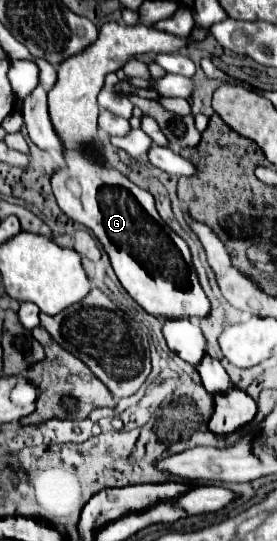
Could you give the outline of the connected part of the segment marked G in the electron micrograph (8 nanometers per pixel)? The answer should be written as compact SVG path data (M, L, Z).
M106 22L98 32L96 44L58 66L58 82L48 92L50 120L58 138L62 140L66 160L66 166L56 170L50 178L58 206L68 218L92 230L108 254L122 288L146 312L158 318L178 318L188 314L208 316L210 302L196 282L198 278L190 264L190 250L186 242L172 230L166 232L166 224L158 216L150 192L134 186L134 182L130 182L124 174L118 174L118 170L110 168L110 164L104 162L104 156L90 158L90 146L98 146L98 150L102 150L96 138L96 96L102 90L106 74L120 70L128 60L146 52L180 52L190 42L202 42L208 34L209 28L199 25L193 27L190 36L180 38L168 32L146 28L142 24L122 26L118 22Z

